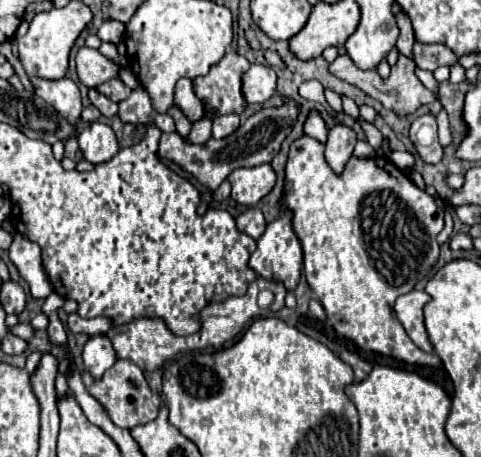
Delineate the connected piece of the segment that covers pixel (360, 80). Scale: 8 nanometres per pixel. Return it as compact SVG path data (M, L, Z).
M341 53L341 55L329 65L329 71L331 71L335 77L339 77L339 79L351 83L351 85L357 85L357 87L363 89L367 95L371 95L373 99L377 99L385 109L393 111L393 113L399 115L399 117L407 117L407 115L415 113L419 107L429 105L429 103L435 101L435 95L433 95L433 93L419 81L419 77L415 75L415 63L413 63L413 59L409 59L409 57L405 57L405 55L399 55L399 59L397 59L397 63L391 67L391 75L389 75L387 79L383 79L375 69L367 69L367 71L359 69L347 53Z

